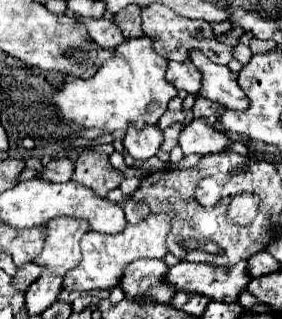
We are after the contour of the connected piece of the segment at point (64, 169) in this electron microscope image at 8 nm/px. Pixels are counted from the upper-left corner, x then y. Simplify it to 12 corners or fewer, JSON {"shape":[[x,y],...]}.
{"shape":[[49,161],[37,177],[63,183],[71,179],[73,161]]}

